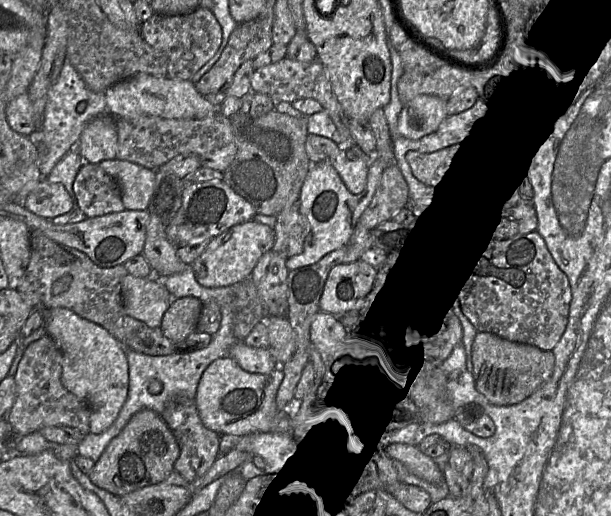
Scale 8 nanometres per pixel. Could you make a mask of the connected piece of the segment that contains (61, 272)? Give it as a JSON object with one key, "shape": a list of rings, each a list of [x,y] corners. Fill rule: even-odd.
{"shape":[[[31,230],[31,255],[26,271],[17,287],[18,292],[35,293],[45,308],[67,308],[80,317],[105,328],[121,344],[133,331],[146,325],[129,316],[124,308],[121,295],[121,281],[128,275],[123,264],[102,268],[95,264],[85,253],[55,242],[40,230]],[[69,275],[72,278],[68,289],[54,295],[52,287],[55,281]]]}

